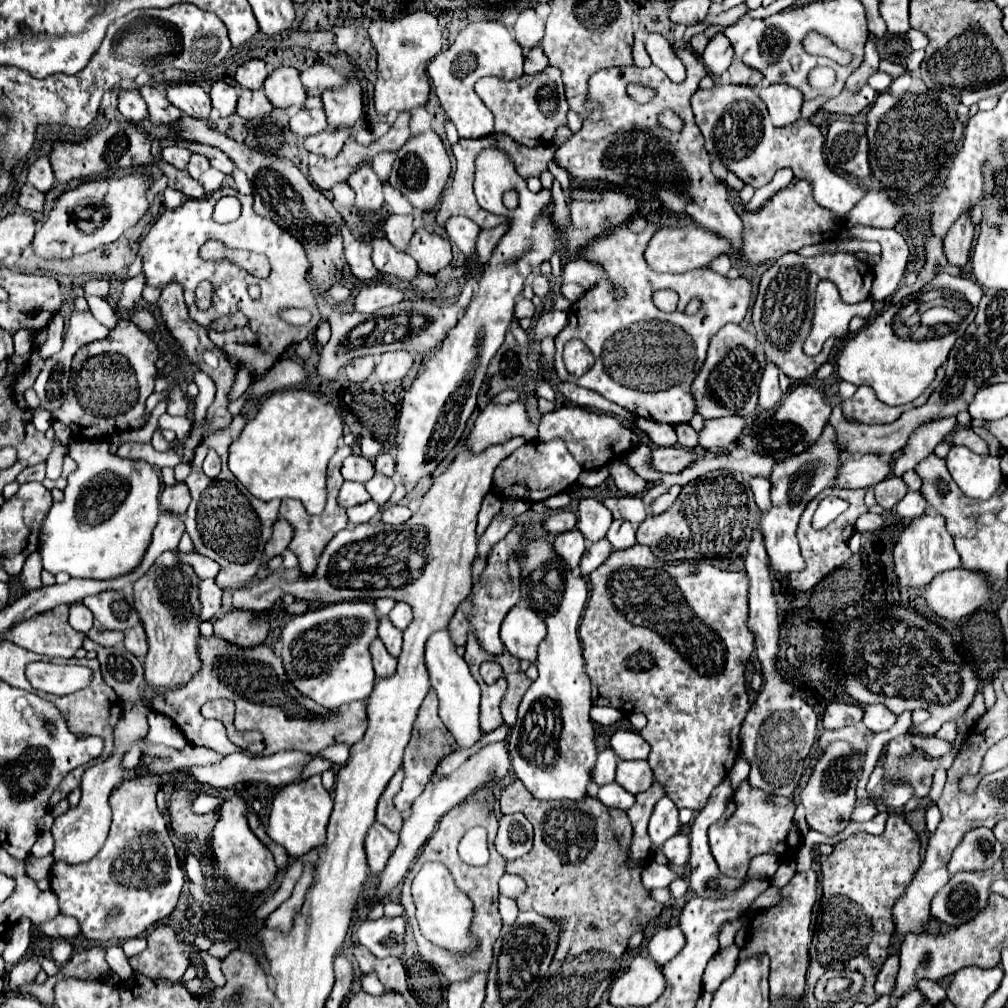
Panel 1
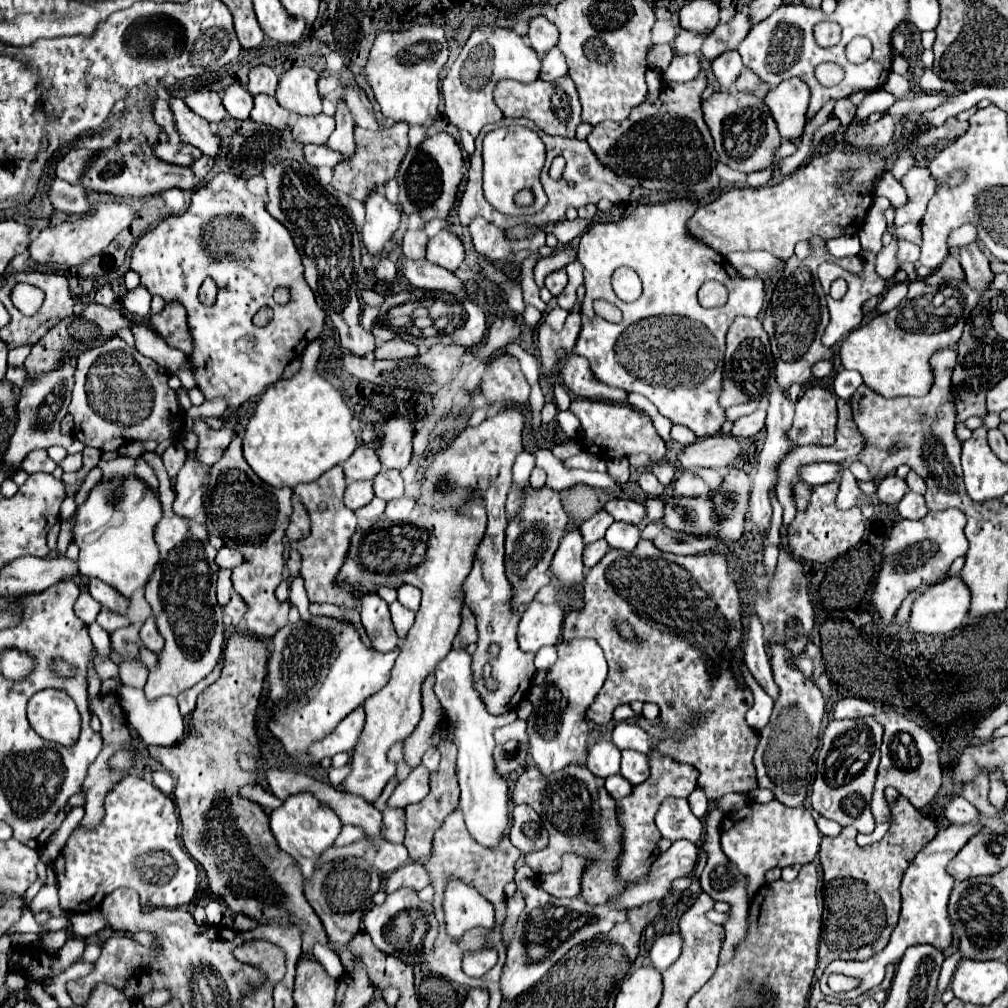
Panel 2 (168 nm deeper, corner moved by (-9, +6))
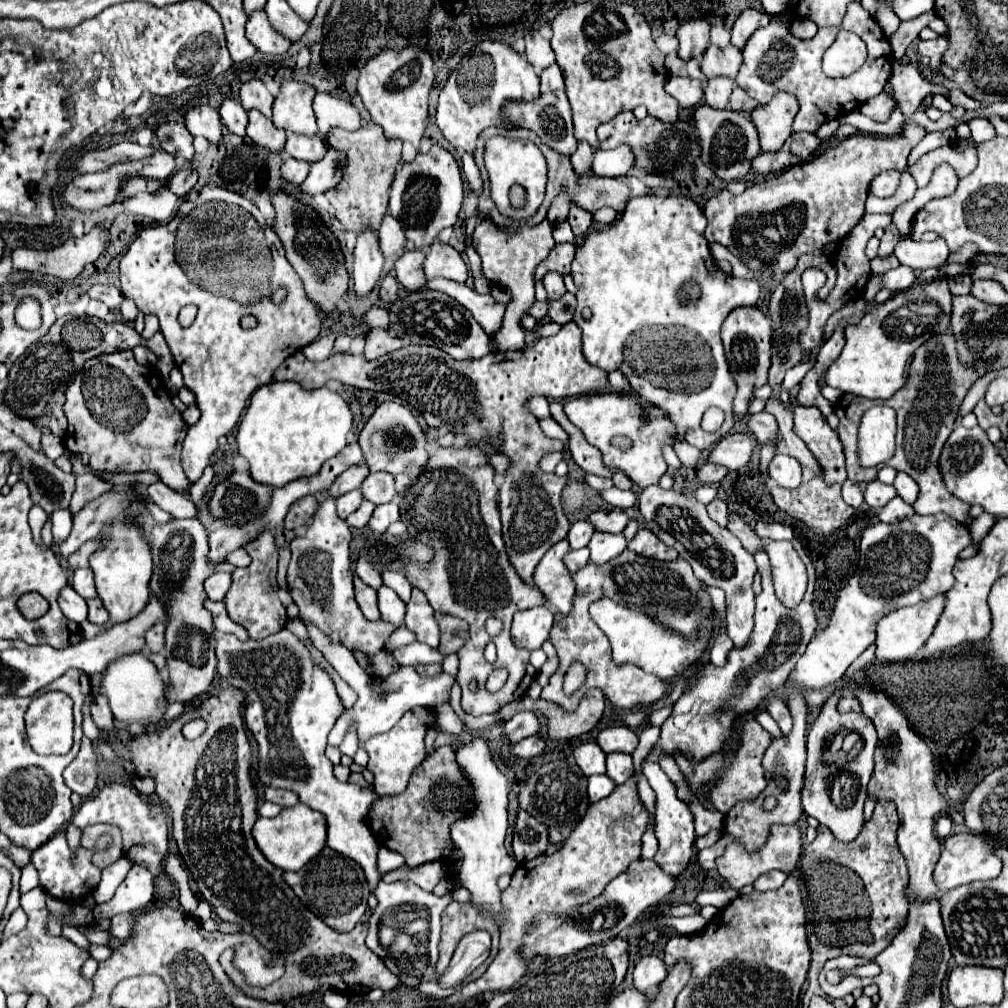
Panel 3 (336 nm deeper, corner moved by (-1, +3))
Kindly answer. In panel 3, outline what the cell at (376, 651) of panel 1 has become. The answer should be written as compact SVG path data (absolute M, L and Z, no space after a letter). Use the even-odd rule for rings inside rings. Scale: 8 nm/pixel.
M354 575L354 589L356 589L356 601L358 601L364 617L368 617L370 621L378 621L380 611L376 605L376 591L370 585L366 585L358 575Z

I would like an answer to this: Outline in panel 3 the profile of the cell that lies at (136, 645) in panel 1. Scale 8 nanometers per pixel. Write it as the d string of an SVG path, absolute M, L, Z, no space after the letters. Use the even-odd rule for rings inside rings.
M160 621L146 633L146 647L148 647L148 651L160 653L164 649L164 631L166 631L166 621Z

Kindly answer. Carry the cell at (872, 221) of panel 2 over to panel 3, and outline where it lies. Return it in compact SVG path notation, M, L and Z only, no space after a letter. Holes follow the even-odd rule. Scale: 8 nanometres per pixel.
M883 171L872 181L870 193L878 195L878 197L892 197L898 183L900 183L900 173L898 171Z

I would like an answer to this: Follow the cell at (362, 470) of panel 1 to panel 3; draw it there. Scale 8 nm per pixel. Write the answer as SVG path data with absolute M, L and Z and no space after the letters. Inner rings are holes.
M354 465L352 469L346 469L346 471L332 483L332 487L328 489L330 497L332 497L332 499L338 499L340 495L344 495L344 493L348 493L348 491L358 489L358 487L362 485L364 477L368 477L368 473L370 473L370 471L368 471L366 465Z

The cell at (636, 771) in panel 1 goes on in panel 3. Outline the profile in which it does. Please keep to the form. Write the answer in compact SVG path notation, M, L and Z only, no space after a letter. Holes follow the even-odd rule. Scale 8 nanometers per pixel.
M610 753L610 755L606 755L606 775L616 785L626 783L634 775L632 755L628 755L628 753Z

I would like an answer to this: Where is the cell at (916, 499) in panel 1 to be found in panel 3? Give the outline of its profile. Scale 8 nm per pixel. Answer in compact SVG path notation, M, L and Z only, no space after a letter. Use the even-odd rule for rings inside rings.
M894 497L886 507L880 509L878 519L880 519L882 523L896 523L896 521L908 519L908 517L912 517L912 515L914 515L914 509L912 509L908 503L904 503L900 497Z

